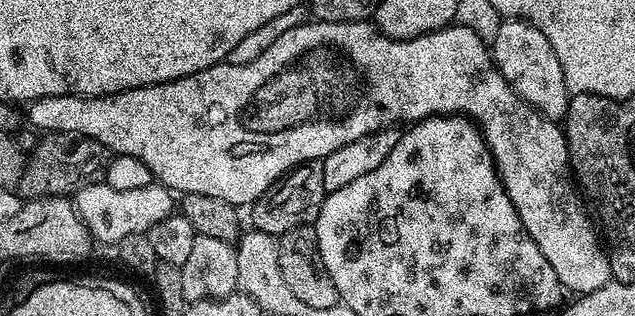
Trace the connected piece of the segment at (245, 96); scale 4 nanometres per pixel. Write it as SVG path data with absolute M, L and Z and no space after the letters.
M309 21L298 28L289 29L286 33L281 34L260 57L256 57L254 61L249 61L247 64L230 64L223 61L212 65L208 69L200 69L200 73L192 73L188 77L180 77L167 83L128 89L115 95L91 95L89 97L53 95L52 97L40 97L29 104L30 123L38 130L38 133L85 135L88 139L96 140L101 147L106 148L107 152L114 155L136 157L140 161L144 161L144 165L148 165L148 169L154 174L155 180L161 183L163 187L169 187L171 192L181 193L182 195L204 193L208 197L220 197L220 201L228 201L235 205L243 205L242 203L253 205L286 172L298 167L301 163L321 161L336 149L340 149L352 141L364 139L367 135L374 135L377 131L385 131L398 125L394 123L402 122L402 125L413 125L419 119L428 119L431 115L461 115L474 120L478 124L478 130L486 139L490 155L494 158L494 167L498 170L498 176L502 179L504 189L508 193L508 197L512 201L512 205L516 209L528 237L532 237L532 241L536 241L536 249L540 249L540 253L544 253L544 258L547 259L548 265L552 265L556 277L560 277L563 288L567 292L574 291L575 296L601 291L604 285L608 285L612 281L610 256L603 240L600 238L599 232L596 230L596 223L591 212L590 215L586 212L587 204L576 186L576 180L570 165L570 150L566 144L565 130L555 120L549 119L548 116L538 112L535 107L528 105L528 101L524 101L510 88L508 81L504 81L504 77L498 72L498 66L494 64L492 51L487 40L485 43L470 27L458 26L441 27L438 31L421 35L415 39L389 39L370 21L365 23Z

